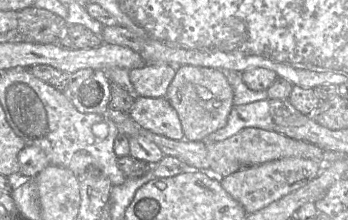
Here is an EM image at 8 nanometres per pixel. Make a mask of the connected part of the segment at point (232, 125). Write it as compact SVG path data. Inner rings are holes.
M263 99L233 106L226 125L208 135L203 141L206 144L223 141L248 127L275 131L275 123L270 114L269 100Z

